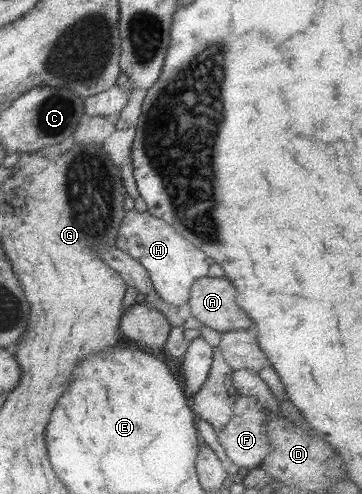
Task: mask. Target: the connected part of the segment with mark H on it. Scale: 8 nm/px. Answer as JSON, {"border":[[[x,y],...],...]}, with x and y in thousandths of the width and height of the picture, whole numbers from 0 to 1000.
{"border":[[[373,423],[348,427],[331,457],[320,500],[356,512],[406,547],[445,605],[475,619],[522,613],[533,571],[572,559],[577,549],[580,536],[566,532],[569,516],[561,516],[561,508],[544,508],[522,488],[486,472],[478,457],[406,427],[392,431]]]}

